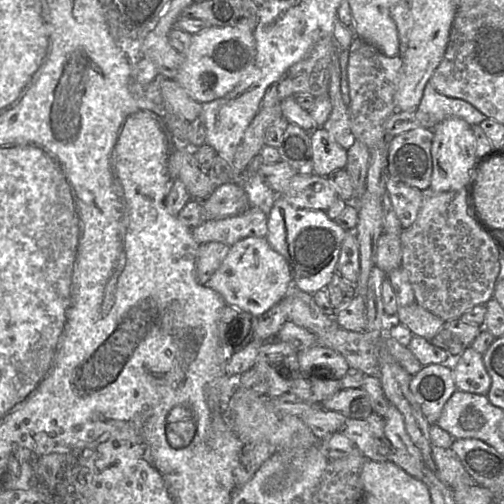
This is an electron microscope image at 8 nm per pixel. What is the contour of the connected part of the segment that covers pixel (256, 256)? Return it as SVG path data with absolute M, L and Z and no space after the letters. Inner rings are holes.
M251 237L230 247L222 264L205 286L218 292L228 306L260 316L289 293L293 287L293 274L288 261L270 246L266 237Z

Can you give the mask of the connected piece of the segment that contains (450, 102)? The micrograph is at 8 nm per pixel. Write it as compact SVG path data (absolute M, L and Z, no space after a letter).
M428 83L424 88L423 96L417 107L417 117L425 128L429 128L438 122L449 118L458 117L470 125L480 124L487 118L471 103L445 96Z

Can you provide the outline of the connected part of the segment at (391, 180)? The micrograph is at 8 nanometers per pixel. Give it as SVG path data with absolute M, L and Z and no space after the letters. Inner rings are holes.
M388 175L385 188L402 229L410 227L420 210L424 198L423 192L392 175Z

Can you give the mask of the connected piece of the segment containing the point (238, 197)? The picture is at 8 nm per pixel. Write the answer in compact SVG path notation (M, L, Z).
M238 182L223 184L200 201L207 221L239 215L251 206L245 189Z

